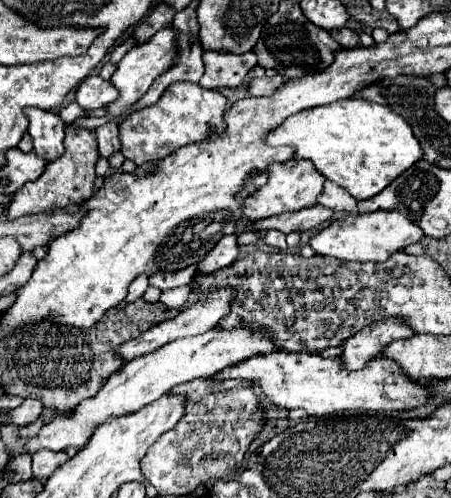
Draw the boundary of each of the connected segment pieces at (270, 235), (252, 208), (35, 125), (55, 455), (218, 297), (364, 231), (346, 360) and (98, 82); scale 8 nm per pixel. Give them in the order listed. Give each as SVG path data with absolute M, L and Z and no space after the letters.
M267 231L265 233L265 237L263 237L263 241L269 245L269 247L275 247L275 249L279 249L279 251L287 251L287 243L285 243L285 233L281 233L281 231Z
M291 159L287 163L275 163L269 167L269 181L259 191L249 195L247 203L243 203L243 213L251 221L257 221L257 219L285 213L285 211L299 211L299 209L311 207L317 203L323 183L325 183L325 177L313 167L311 161Z
M37 107L25 109L29 120L29 135L33 137L35 153L45 161L55 161L63 155L63 119L53 111Z
M35 451L33 455L33 477L45 481L47 477L51 477L51 473L55 469L59 469L65 461L67 461L67 453L65 451Z
M217 287L217 289L213 289L211 293L207 293L205 297L197 299L193 305L185 307L175 319L169 319L169 321L159 323L157 327L153 327L153 329L141 333L137 339L131 339L129 343L119 345L115 351L117 351L125 361L129 361L129 359L147 355L147 353L151 353L151 351L163 347L165 343L169 343L169 341L173 341L173 339L191 337L191 335L201 335L201 333L213 329L223 317L229 315L229 311L231 311L231 301L233 301L233 299L235 299L235 289L233 289L233 287Z
M373 211L373 213L357 213L357 215L345 215L335 219L327 229L319 231L309 245L319 255L329 255L341 261L387 261L389 255L395 251L401 251L403 247L417 243L423 237L423 231L415 227L403 213L399 211Z
M389 317L379 323L371 323L343 343L345 351L341 361L345 369L363 369L365 363L381 355L391 341L411 335L415 335L415 331L411 331L411 327L407 327L405 319L401 317Z
M89 75L77 89L77 95L75 95L75 101L87 109L87 111L93 111L93 109L101 109L101 107L107 107L109 103L113 103L115 99L119 97L119 91L117 87L111 83L111 81L105 81L101 79L99 75Z

